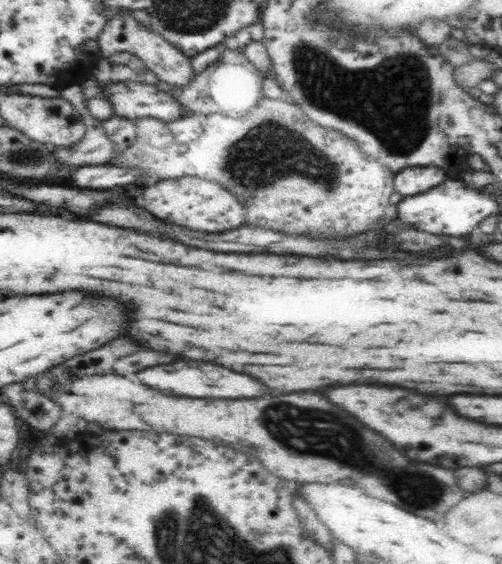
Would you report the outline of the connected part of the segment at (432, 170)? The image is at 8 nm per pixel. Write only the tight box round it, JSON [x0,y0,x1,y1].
[394,165,446,198]

